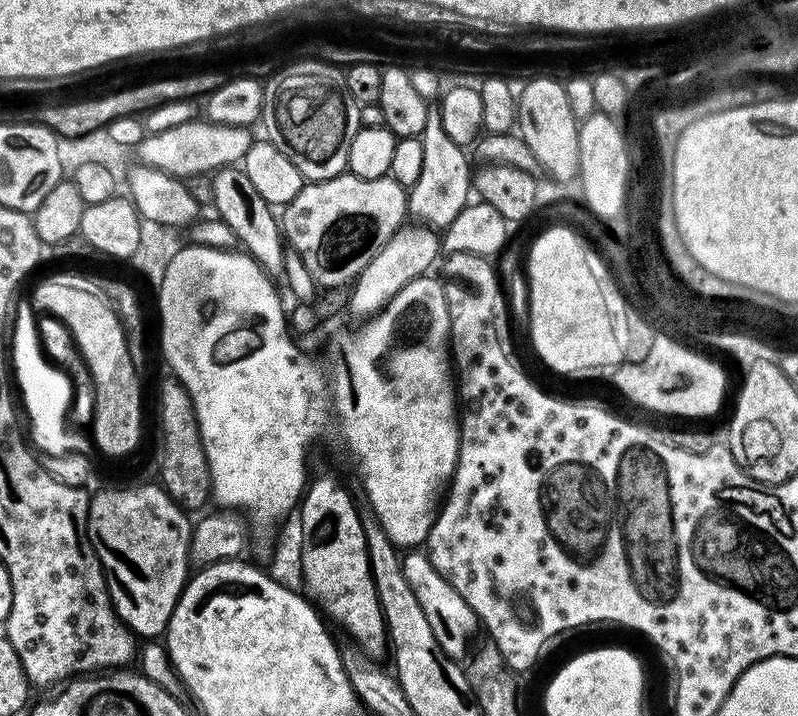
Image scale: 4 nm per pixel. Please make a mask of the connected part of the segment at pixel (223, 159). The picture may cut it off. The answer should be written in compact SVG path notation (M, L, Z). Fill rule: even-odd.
M193 120L176 125L160 133L147 135L135 145L141 165L170 173L177 178L191 178L196 175L213 173L216 168L228 168L241 163L254 143L249 127L230 127L214 124L208 120Z

